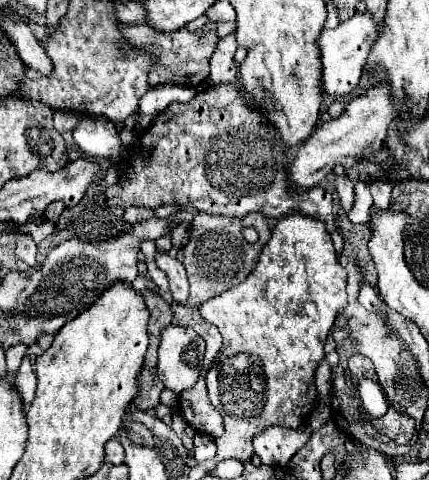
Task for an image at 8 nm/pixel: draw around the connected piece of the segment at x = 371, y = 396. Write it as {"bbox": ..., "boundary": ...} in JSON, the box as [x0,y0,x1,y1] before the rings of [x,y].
{"bbox":[358,379,388,417],"boundary":[[[360,379],[358,385],[362,407],[372,415],[372,417],[382,417],[388,411],[388,401],[382,393],[382,387],[376,381],[370,379]]]}

